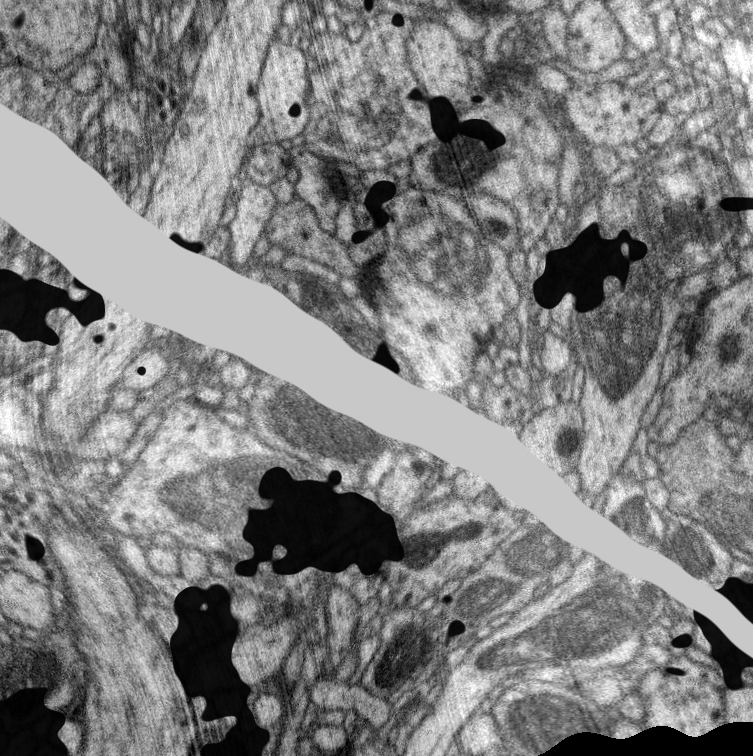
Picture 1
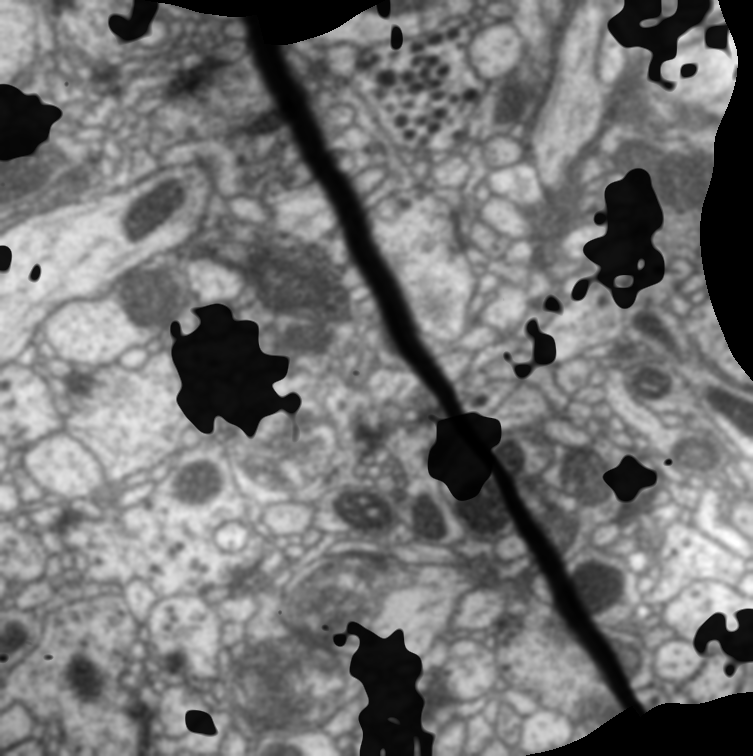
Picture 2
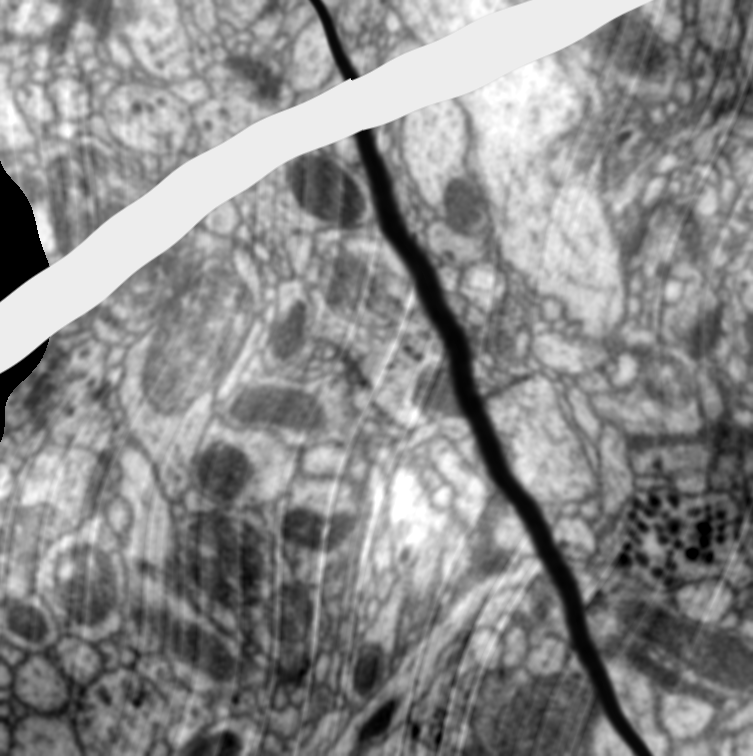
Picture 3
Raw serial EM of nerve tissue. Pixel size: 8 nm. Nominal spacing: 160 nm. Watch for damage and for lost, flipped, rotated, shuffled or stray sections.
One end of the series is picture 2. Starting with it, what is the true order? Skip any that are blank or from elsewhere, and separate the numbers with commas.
2, 3, 1

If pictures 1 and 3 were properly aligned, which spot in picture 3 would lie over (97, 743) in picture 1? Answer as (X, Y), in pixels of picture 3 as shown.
(656, 729)

